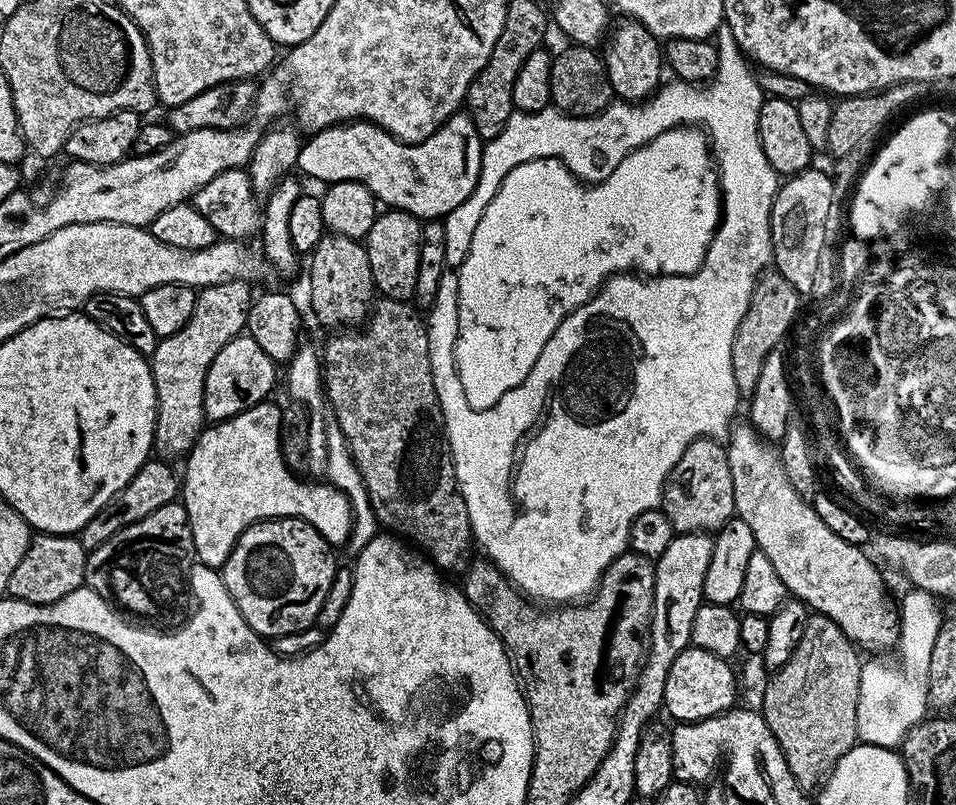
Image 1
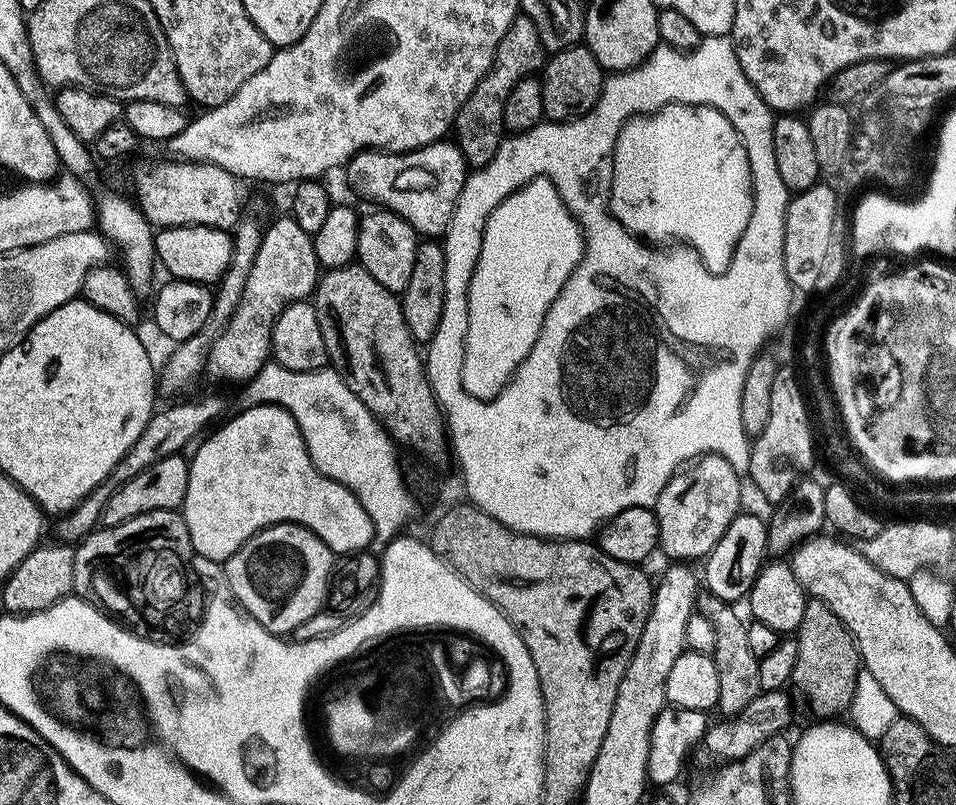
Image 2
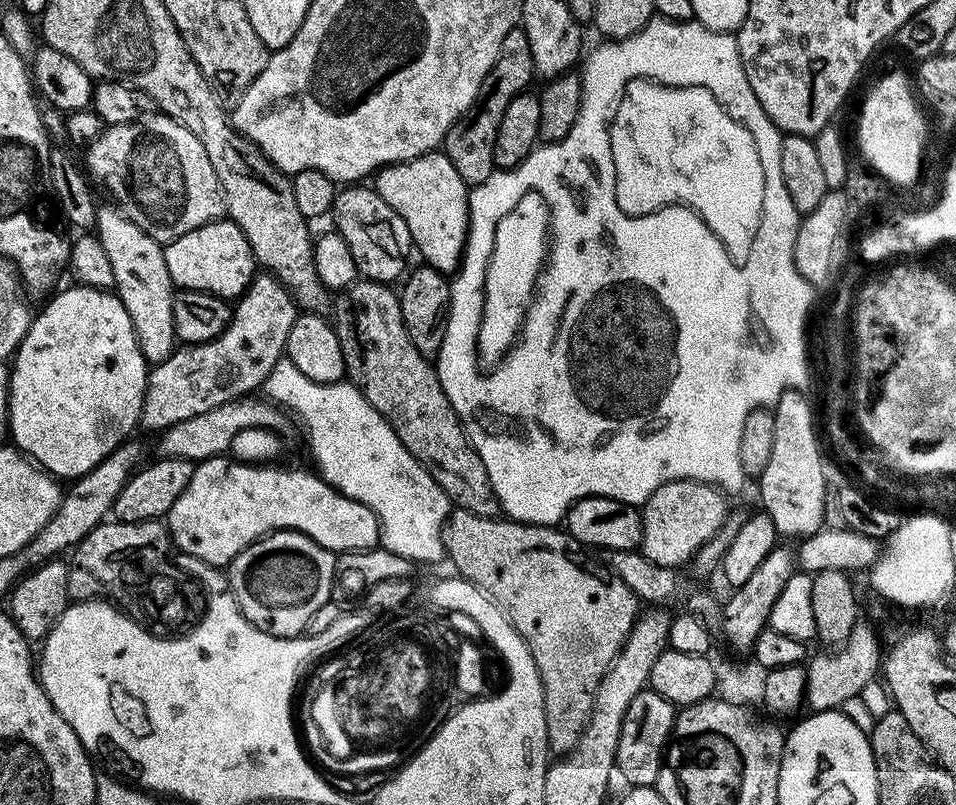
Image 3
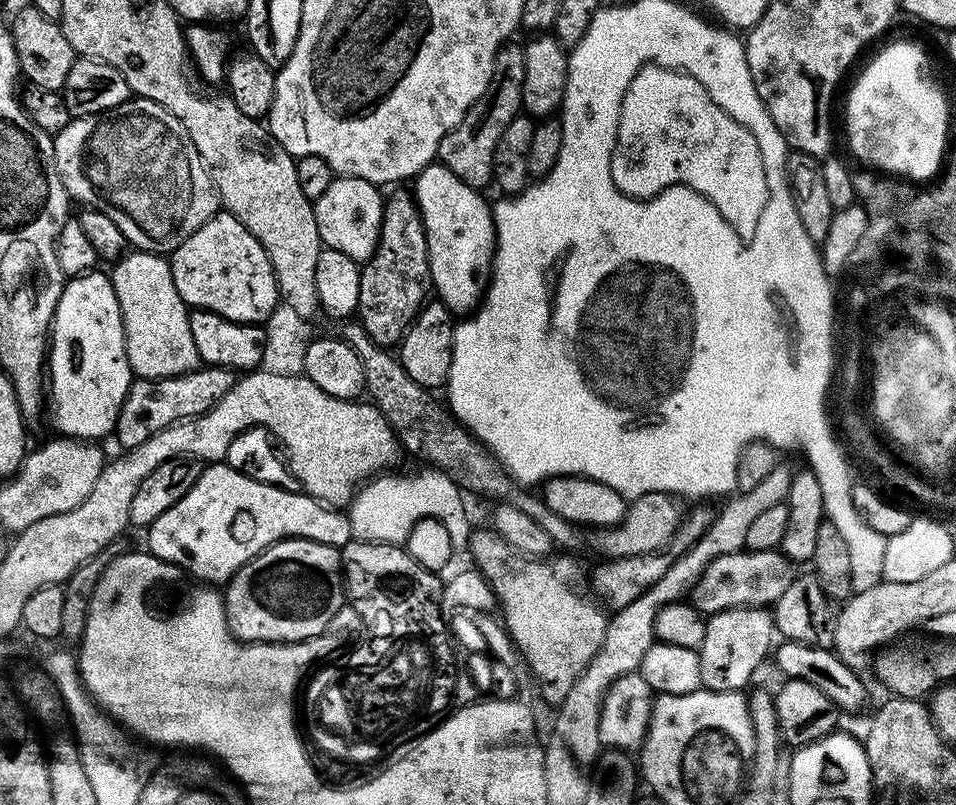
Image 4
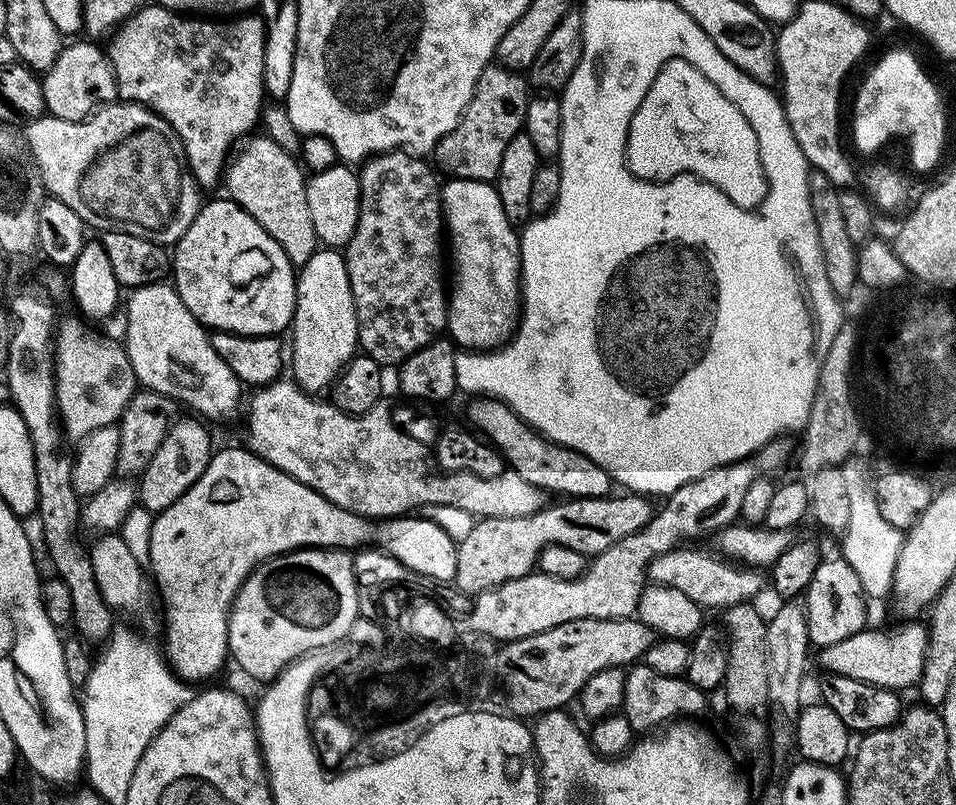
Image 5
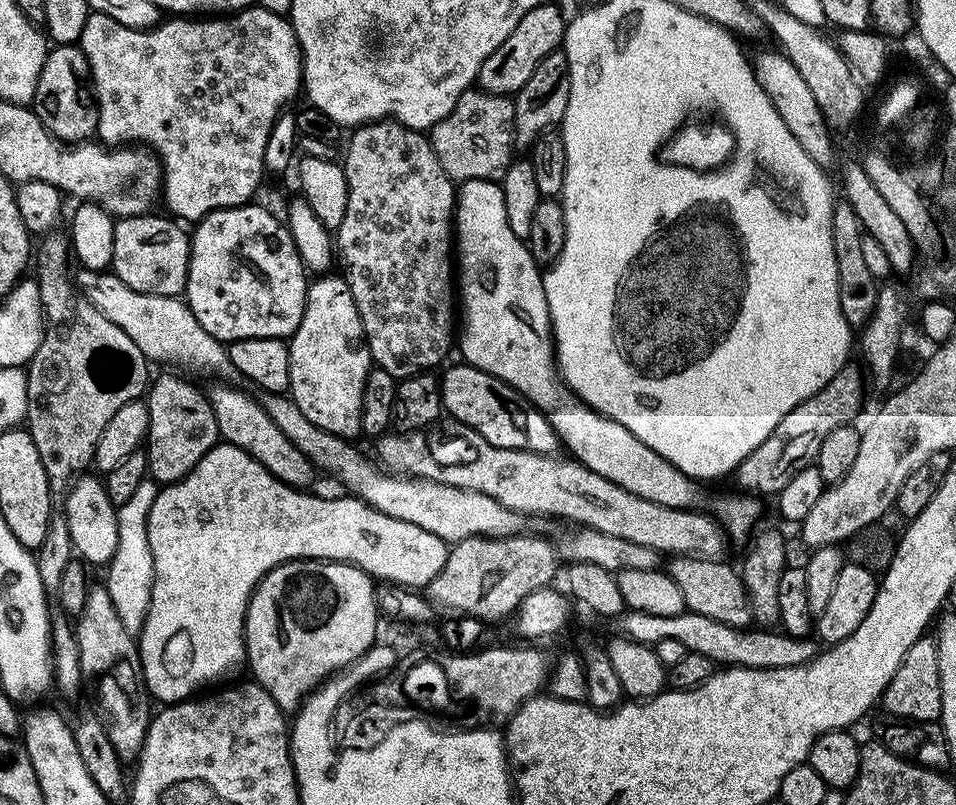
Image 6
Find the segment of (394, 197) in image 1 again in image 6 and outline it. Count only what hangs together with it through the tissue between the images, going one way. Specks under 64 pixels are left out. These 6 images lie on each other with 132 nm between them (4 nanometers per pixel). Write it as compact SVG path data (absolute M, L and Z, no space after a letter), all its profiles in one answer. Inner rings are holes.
M465 180L459 185L454 205L454 252L458 257L458 352L460 348L461 354L464 355L461 356L463 363L473 364L478 370L482 370L486 374L506 382L515 392L525 396L535 408L539 408L548 417L550 426L554 426L554 430L559 434L563 447L565 449L569 448L572 451L569 453L579 460L581 464L586 465L590 470L594 470L594 474L602 474L602 478L610 478L610 482L622 486L622 490L630 490L630 494L638 494L638 498L646 498L650 502L658 502L658 506L692 508L695 505L695 500L700 496L699 490L696 489L699 488L697 481L686 474L682 474L682 470L678 470L670 461L662 458L662 454L650 450L650 446L646 446L646 442L642 442L634 434L630 434L630 430L626 430L626 426L614 422L609 416L604 416L602 413L589 408L587 404L583 404L579 398L568 391L568 385L561 380L556 366L556 345L552 339L552 319L550 318L550 310L544 293L544 278L536 259L533 258L532 253L528 250L527 243L518 239L514 234L514 230L510 230L510 222L506 222L506 202L502 202L502 190L497 181Z

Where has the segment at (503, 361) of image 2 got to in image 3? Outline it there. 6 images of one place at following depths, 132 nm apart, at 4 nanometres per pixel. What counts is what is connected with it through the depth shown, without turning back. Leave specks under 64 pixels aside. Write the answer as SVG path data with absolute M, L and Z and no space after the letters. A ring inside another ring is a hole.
M537 192L518 198L518 206L498 222L494 234L494 250L488 259L484 275L484 304L474 328L474 347L481 365L495 366L504 359L516 343L524 313L538 287L538 277L546 263L550 243L550 213L548 203Z

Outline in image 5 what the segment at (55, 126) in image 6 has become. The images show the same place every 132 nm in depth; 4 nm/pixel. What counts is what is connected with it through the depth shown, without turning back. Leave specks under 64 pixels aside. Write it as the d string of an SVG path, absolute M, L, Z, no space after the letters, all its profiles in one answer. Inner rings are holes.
M79 40L65 43L58 58L54 58L54 66L43 73L40 85L44 107L49 116L63 120L87 120L101 106L117 99L116 80L111 74L105 49L96 45L99 43Z

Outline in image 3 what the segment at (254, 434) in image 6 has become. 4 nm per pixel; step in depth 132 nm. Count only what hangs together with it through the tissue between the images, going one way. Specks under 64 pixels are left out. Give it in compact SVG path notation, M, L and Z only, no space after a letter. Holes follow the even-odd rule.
M97 207L95 235L99 236L110 257L110 267L114 269L116 283L114 291L120 297L122 306L126 306L126 314L130 314L130 322L134 326L134 334L145 360L160 364L178 344L172 317L174 285L170 270L166 270L163 247L157 240L150 238L150 234L138 230L138 226L123 216L119 208L107 207Z

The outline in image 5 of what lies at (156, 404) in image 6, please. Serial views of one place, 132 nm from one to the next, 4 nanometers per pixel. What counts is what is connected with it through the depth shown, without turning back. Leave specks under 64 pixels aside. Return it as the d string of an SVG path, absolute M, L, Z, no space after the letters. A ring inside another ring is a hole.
M188 414L185 420L177 418L172 421L166 438L162 438L162 446L158 446L154 458L150 458L146 470L138 477L139 507L153 514L165 512L178 502L178 498L182 498L182 494L186 494L186 490L190 490L190 486L194 486L194 482L198 482L198 478L202 478L214 455L212 436L207 426L203 419L192 414Z

